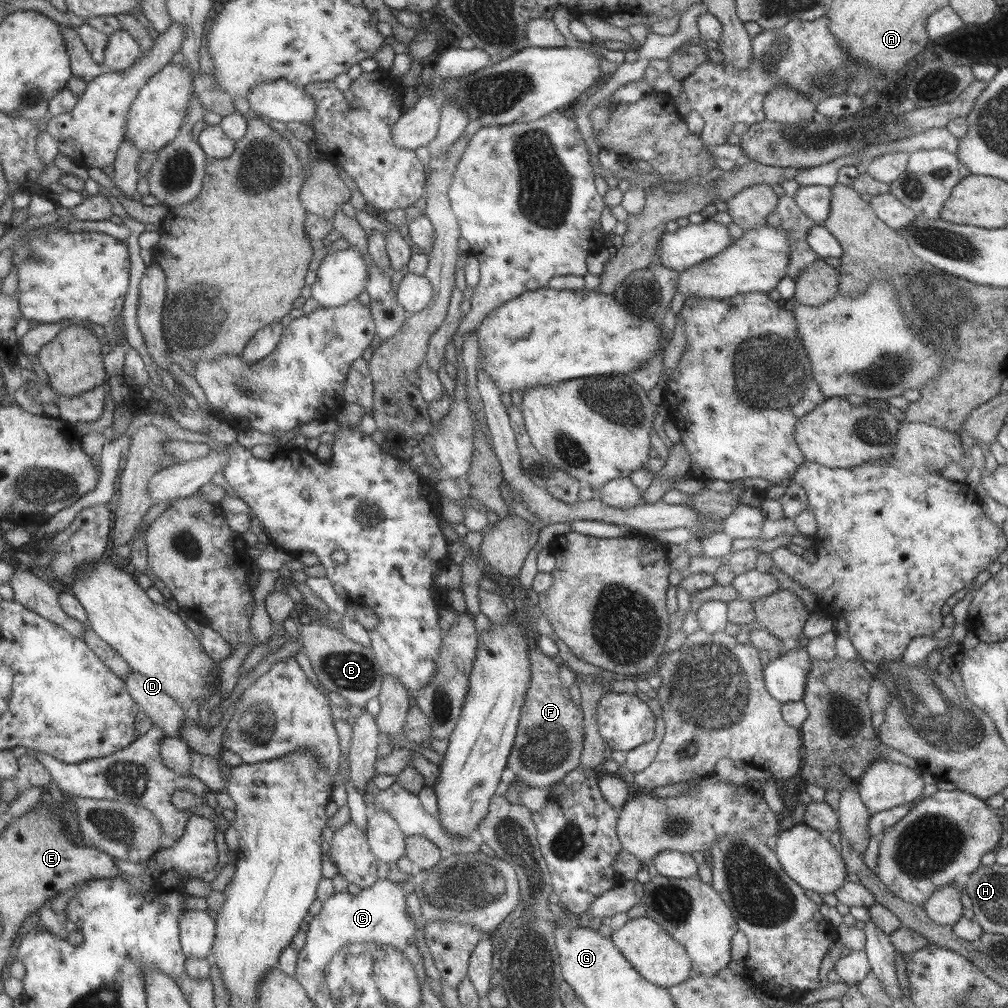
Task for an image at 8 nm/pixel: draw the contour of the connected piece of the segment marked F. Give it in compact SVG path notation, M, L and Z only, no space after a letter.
M532 647L529 650L529 686L523 697L514 743L506 767L528 787L551 788L578 766L582 749L582 708L571 701L568 690L557 677L560 662Z

